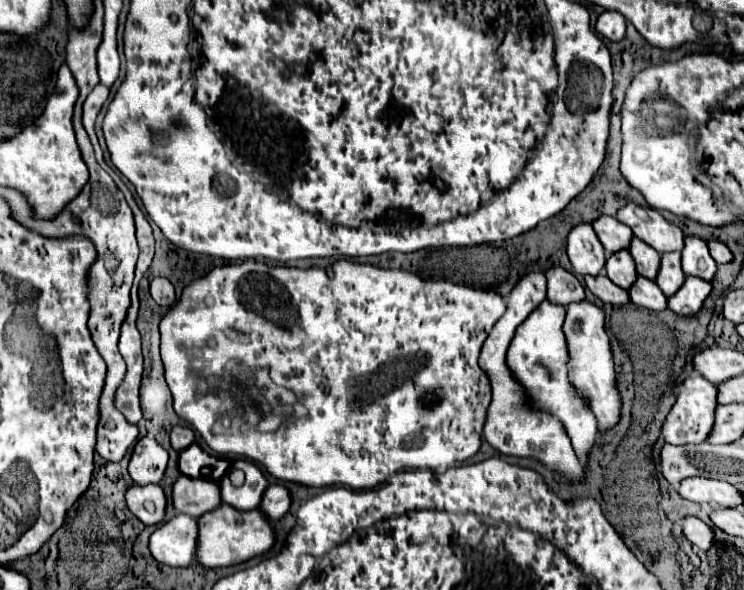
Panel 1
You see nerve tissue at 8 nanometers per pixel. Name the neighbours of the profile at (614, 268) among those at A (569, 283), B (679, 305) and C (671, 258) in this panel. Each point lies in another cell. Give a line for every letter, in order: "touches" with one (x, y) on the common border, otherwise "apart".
A: apart
B: apart
C: apart

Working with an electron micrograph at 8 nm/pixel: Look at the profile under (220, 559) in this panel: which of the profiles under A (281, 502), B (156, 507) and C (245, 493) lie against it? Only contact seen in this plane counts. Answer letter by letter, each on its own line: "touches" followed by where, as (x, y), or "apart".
A: touches (266, 515)
B: apart
C: touches (237, 508)

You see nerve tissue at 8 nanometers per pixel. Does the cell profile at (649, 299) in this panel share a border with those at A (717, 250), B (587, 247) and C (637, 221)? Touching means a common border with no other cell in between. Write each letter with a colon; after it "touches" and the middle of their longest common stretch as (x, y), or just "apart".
A: apart
B: apart
C: apart

